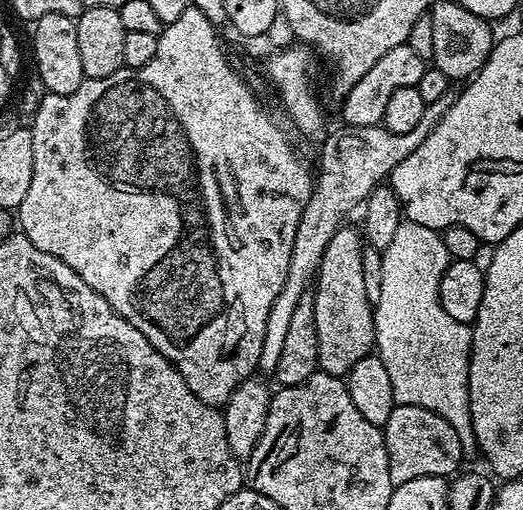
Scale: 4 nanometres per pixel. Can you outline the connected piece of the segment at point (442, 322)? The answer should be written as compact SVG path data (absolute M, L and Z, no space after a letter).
M407 218L401 219L398 231L395 232L390 246L382 249L382 290L378 294L378 302L375 304L372 313L374 326L376 327L376 343L374 348L382 358L382 362L386 362L386 371L390 373L390 386L394 386L394 398L397 404L422 406L422 410L430 410L434 414L446 418L446 422L450 422L450 426L454 426L454 430L458 434L458 442L462 442L462 450L464 453L472 454L472 452L475 453L477 451L476 439L472 433L470 394L468 393L468 363L472 357L472 329L469 325L450 318L450 314L446 314L446 310L442 310L440 279L442 278L442 274L448 269L449 263L450 257L447 252L446 242L444 241L443 235L437 229L431 228L430 226L422 226L418 222Z

